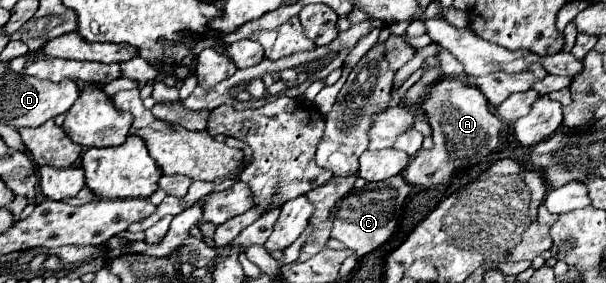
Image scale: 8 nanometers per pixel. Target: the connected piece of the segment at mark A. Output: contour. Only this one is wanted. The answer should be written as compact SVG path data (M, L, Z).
M443 78L431 86L431 92L423 100L421 108L433 128L433 148L419 152L407 166L403 176L409 184L435 186L449 182L463 162L483 162L497 148L501 120L489 112L487 100L483 100L483 94L477 88L471 88L459 80Z

